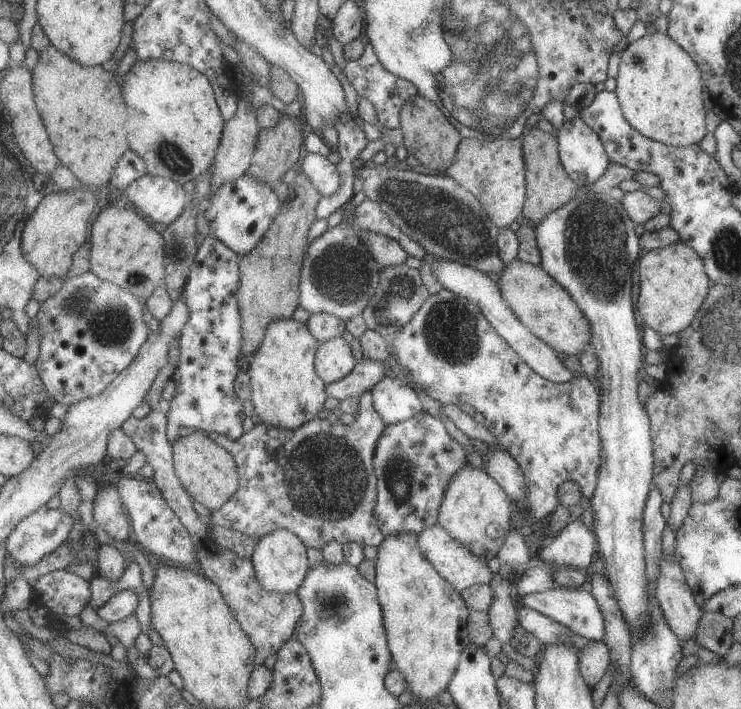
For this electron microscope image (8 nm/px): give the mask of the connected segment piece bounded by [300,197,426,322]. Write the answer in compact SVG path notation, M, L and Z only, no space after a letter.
M366 199L357 206L357 212L351 218L338 221L335 228L329 228L318 238L314 239L308 247L308 255L305 256L300 307L311 313L328 313L346 322L361 316L369 307L373 296L377 295L381 283L383 267L373 257L369 246L361 240L361 232L377 232L388 238L401 241L402 247L411 257L422 260L425 258L425 248L418 244L411 236L407 236L381 208L375 200Z

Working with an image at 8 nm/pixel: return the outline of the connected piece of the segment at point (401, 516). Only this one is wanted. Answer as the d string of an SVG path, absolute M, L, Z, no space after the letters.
M427 413L385 428L375 456L378 479L375 518L385 538L393 532L415 532L419 535L437 523L438 509L448 480L468 465L465 455L466 450L447 434L441 420Z

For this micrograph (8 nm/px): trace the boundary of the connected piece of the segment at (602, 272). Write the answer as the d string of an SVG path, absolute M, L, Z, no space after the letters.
M577 193L567 204L551 210L533 227L537 250L540 255L540 268L549 274L573 298L577 308L589 322L591 345L599 363L593 380L599 388L599 439L601 458L597 483L590 499L593 508L592 532L596 541L595 557L603 558L601 574L611 586L611 594L617 608L625 620L629 633L637 634L649 626L649 594L643 562L642 513L644 503L651 488L651 436L649 418L637 396L637 374L645 360L641 355L642 341L637 334L631 302L631 279L635 260L639 259L639 240L634 232L635 224L625 214L621 202L613 200L607 193Z

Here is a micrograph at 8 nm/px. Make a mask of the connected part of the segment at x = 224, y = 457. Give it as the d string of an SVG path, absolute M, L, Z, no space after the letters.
M192 430L190 435L179 438L174 444L174 466L176 469L177 477L180 478L184 488L189 492L192 499L205 506L211 512L223 508L229 500L236 496L236 493L240 488L240 472L236 464L233 454L217 444L217 442L211 440L209 435L203 431Z

